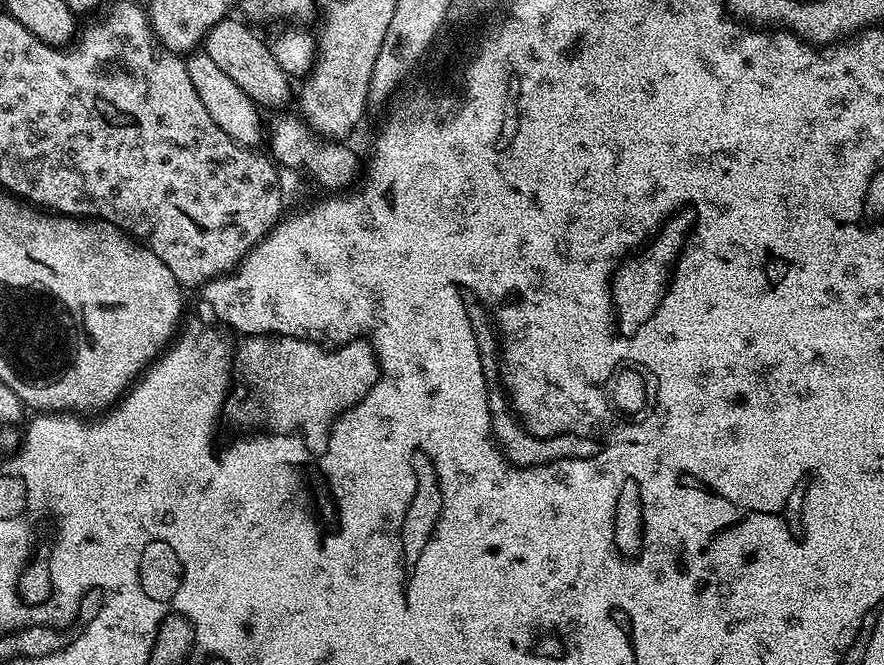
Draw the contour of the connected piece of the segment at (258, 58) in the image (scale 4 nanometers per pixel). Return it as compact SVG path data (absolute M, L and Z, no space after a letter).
M225 18L217 22L210 29L202 41L202 51L210 54L210 59L227 74L233 82L238 82L242 90L261 109L280 108L288 100L288 95L293 95L290 77L278 66L278 58L274 58L272 49L267 39L263 40L255 32L251 23L243 19Z

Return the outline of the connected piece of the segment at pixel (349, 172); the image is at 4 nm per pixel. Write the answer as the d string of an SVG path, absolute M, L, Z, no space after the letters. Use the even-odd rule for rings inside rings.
M280 116L273 122L272 128L267 129L266 144L271 159L281 167L286 166L288 170L308 170L315 180L328 192L340 192L351 187L359 177L362 170L362 160L359 160L356 153L351 152L344 142L322 142L308 126L307 120L296 116ZM272 151L272 152L271 152ZM353 182L353 184L351 184Z

